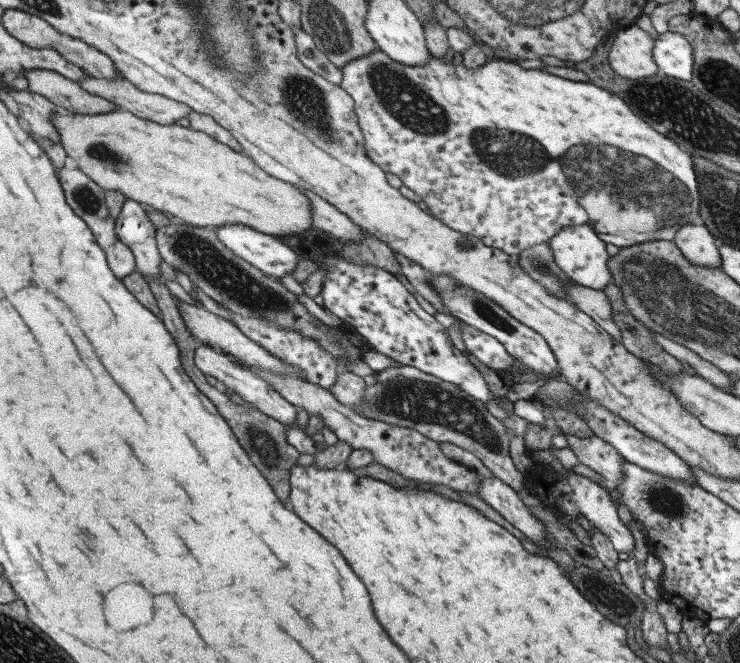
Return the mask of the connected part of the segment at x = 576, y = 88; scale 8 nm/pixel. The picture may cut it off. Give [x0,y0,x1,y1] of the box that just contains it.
[338,48,699,255]

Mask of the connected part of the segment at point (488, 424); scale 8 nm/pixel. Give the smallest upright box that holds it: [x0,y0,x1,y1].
[351,365,525,493]

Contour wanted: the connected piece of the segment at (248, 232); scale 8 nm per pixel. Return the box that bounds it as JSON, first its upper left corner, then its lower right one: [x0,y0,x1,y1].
[214,224,299,278]

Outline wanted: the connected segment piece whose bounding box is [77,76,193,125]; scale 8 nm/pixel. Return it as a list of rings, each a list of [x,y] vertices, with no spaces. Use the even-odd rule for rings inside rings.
[[[89,76],[77,82],[77,85],[93,95],[115,103],[119,108],[131,112],[137,118],[157,124],[177,123],[179,118],[187,118],[187,115],[193,111],[180,102],[143,92],[123,78],[97,79]]]

